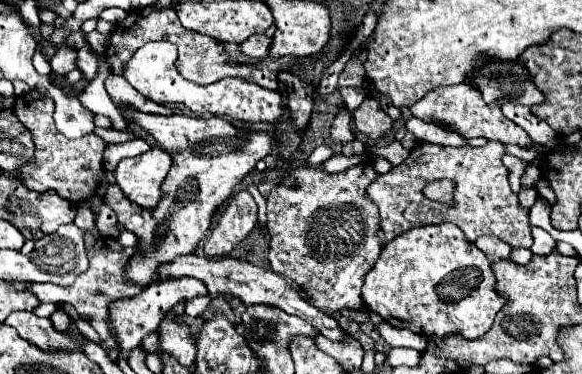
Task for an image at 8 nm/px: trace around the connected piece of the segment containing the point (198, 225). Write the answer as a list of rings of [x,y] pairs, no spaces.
[[[124,109],[124,115],[128,123],[144,127],[160,143],[160,147],[172,155],[172,167],[162,185],[162,201],[158,203],[156,209],[142,209],[136,203],[126,203],[126,197],[118,197],[116,185],[108,185],[106,195],[104,195],[104,203],[118,215],[120,225],[124,225],[128,231],[132,231],[138,237],[136,255],[126,265],[126,277],[146,287],[152,281],[158,281],[156,269],[160,263],[168,263],[174,257],[188,255],[196,249],[196,245],[200,243],[200,239],[204,239],[208,231],[216,209],[232,195],[234,187],[242,183],[242,179],[256,167],[256,163],[272,153],[272,141],[276,141],[278,137],[272,137],[270,133],[264,133],[264,131],[240,129],[232,125],[230,121],[218,119],[218,117],[188,117],[188,115],[162,117],[162,115],[138,113],[134,109]]]

